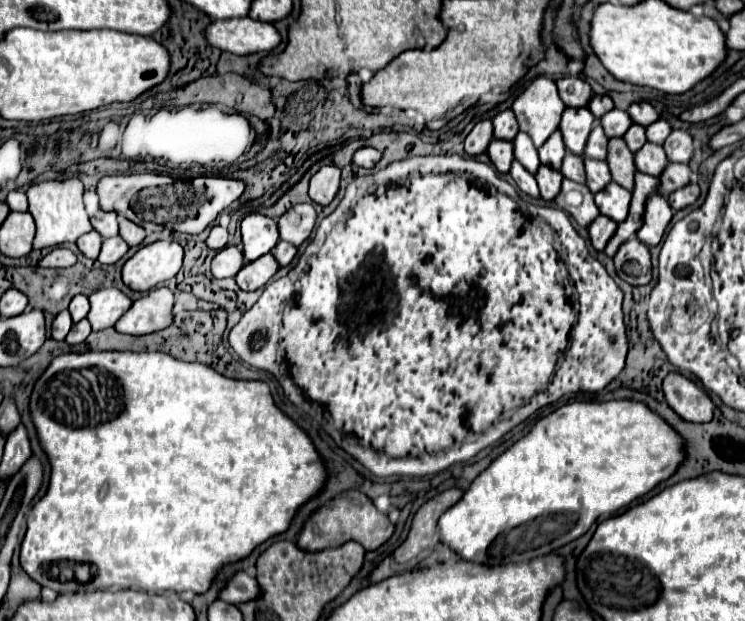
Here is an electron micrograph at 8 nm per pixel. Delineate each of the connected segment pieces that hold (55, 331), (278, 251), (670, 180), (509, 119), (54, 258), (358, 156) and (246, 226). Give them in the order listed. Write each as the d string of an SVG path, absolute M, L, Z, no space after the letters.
M62 311L62 313L58 313L56 315L56 319L54 319L54 323L52 323L52 337L56 339L56 341L64 341L64 337L68 335L68 331L72 329L72 317L70 317L70 313L68 311Z
M280 241L278 247L272 253L276 255L276 259L278 259L280 265L290 265L292 259L296 257L296 253L298 253L298 247L292 245L292 243L288 243L288 241Z
M670 163L670 167L666 167L666 171L660 175L660 191L662 193L672 193L680 187L686 187L690 183L690 167L686 163Z
M508 109L508 111L502 111L498 113L494 119L494 137L496 139L504 139L504 141L514 141L514 137L518 135L520 127L518 127L518 121L514 117L514 113Z
M56 247L46 257L40 259L40 267L50 267L50 269L66 269L72 267L74 263L76 263L76 255L66 247Z
M364 147L364 149L358 149L354 153L354 165L358 165L358 167L372 169L372 167L376 167L376 163L380 159L382 159L382 153L376 151L376 149L372 149L372 147Z
M252 213L242 221L242 243L246 261L256 261L258 257L270 253L280 241L278 223L260 213Z

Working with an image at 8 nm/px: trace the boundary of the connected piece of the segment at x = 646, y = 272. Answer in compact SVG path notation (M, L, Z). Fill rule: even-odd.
M630 237L614 257L616 273L630 285L648 285L652 281L650 247L638 237ZM628 265L628 271L626 271Z

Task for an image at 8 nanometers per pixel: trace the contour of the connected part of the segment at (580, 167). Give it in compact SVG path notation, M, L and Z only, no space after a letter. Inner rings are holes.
M566 155L566 163L562 165L562 175L576 181L586 183L586 171L584 171L584 159L578 159L578 155Z

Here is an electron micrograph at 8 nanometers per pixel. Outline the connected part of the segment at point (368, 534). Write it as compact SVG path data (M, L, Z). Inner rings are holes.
M346 491L340 495L340 499L334 499L332 505L314 513L306 521L304 531L298 537L298 547L302 547L302 551L324 551L330 547L340 547L346 541L356 541L366 551L374 551L374 549L382 547L392 537L392 533L394 533L394 525L390 523L386 513L380 513L380 517L378 517L378 509L364 493Z

